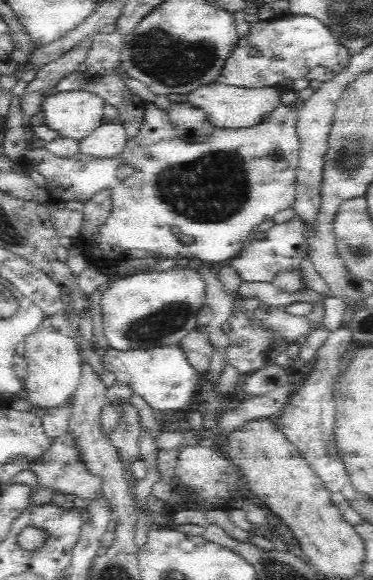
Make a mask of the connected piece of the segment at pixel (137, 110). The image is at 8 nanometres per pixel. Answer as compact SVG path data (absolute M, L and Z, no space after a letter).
M117 31L111 33L97 33L92 36L92 45L86 59L64 76L53 88L54 92L71 92L71 90L86 90L100 96L106 105L114 106L121 118L128 139L133 139L143 122L144 110L148 102L133 94L119 77L119 63L121 62L122 38Z

